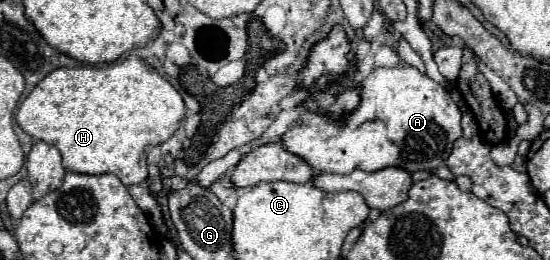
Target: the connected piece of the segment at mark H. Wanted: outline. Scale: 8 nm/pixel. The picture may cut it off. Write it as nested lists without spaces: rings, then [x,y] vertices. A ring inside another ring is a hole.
[[[130,55],[110,65],[54,69],[22,101],[16,123],[34,139],[54,145],[68,171],[114,173],[130,187],[148,179],[148,151],[174,135],[184,113],[180,93],[152,65]]]

